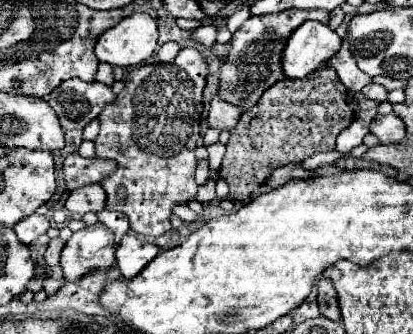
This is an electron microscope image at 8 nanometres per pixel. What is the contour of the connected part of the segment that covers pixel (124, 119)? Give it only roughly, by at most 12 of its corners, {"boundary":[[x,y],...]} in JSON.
{"boundary":[[207,60],[133,68],[101,116],[101,186],[131,230],[195,198]]}

